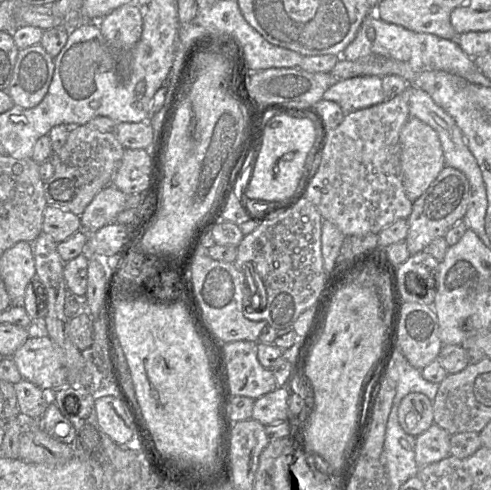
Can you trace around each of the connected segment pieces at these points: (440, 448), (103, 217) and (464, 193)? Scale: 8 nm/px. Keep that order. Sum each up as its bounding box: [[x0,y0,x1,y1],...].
[[415,423,451,469],[80,185,127,233],[405,166,470,255]]

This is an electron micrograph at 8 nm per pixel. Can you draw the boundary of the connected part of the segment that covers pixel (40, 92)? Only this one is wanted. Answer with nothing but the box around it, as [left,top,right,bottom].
[6,44,54,108]

